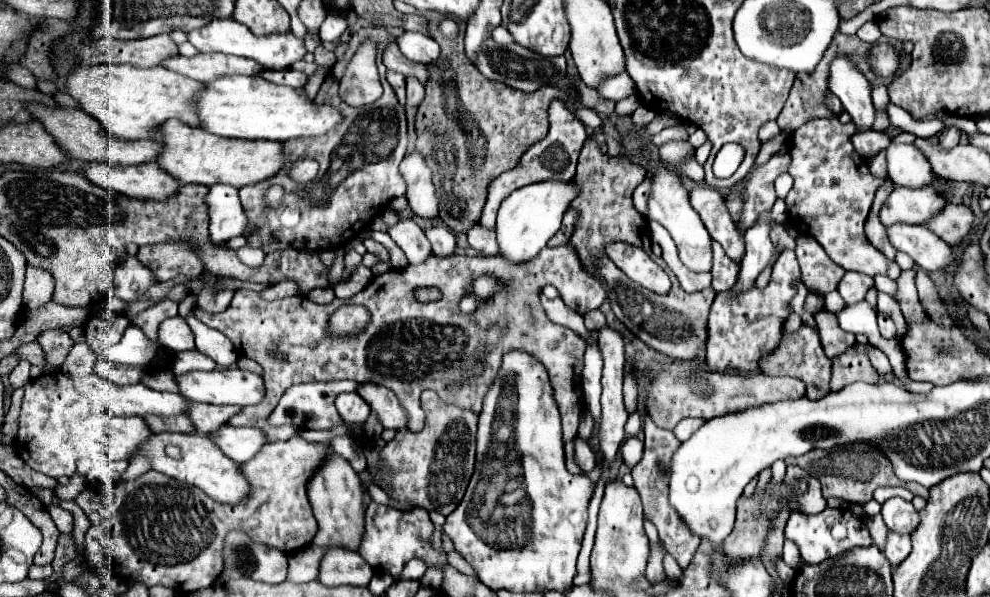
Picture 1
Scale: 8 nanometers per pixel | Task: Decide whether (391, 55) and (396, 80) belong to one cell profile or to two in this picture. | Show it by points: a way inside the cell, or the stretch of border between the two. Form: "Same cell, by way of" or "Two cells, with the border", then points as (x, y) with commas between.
Two cells, with the border (386, 70), (396, 71), (397, 73), (401, 73), (401, 75), (405, 75), (406, 78)

